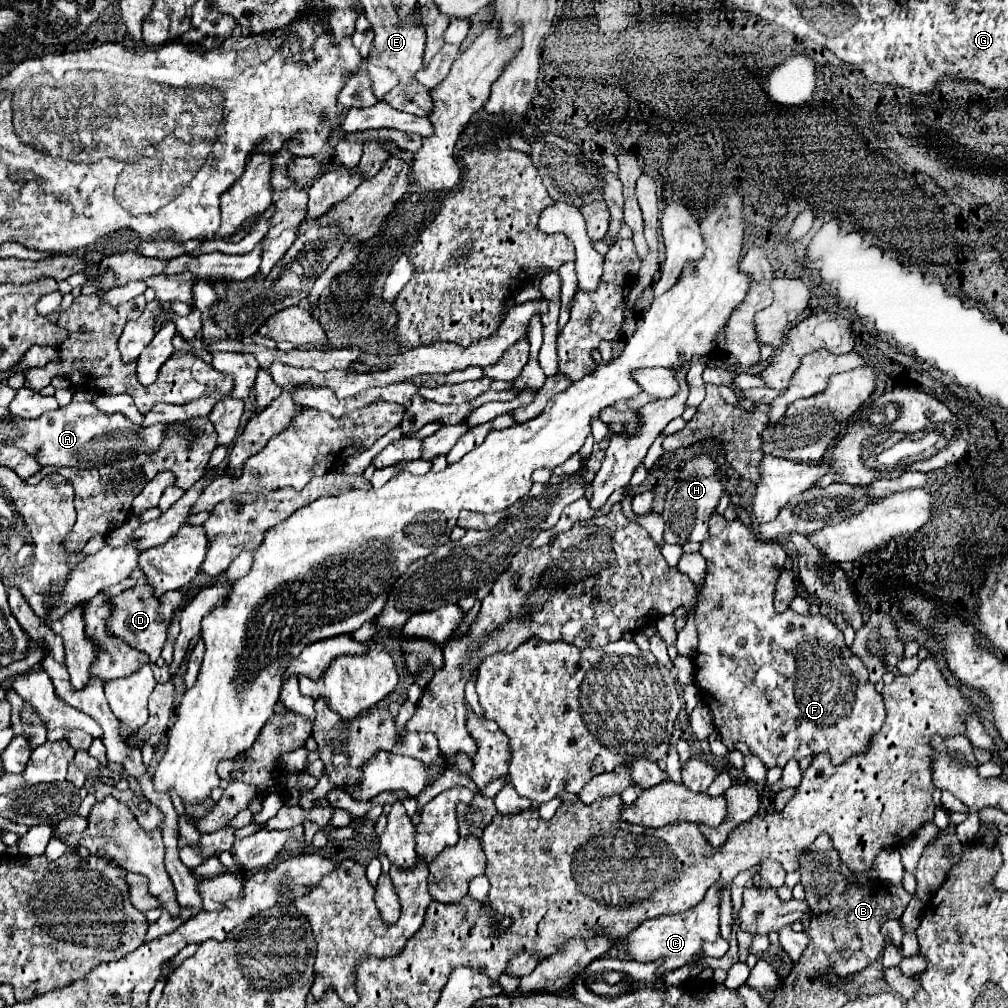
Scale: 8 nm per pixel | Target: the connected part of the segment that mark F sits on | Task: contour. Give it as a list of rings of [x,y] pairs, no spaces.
[[[712,512],[710,516],[710,538],[702,542],[702,548],[700,548],[700,554],[704,556],[708,568],[706,568],[706,580],[704,580],[704,588],[700,592],[700,598],[698,598],[698,608],[696,608],[696,626],[698,626],[698,647],[694,656],[694,684],[700,688],[700,698],[702,702],[712,710],[712,716],[714,716],[714,726],[718,730],[718,734],[722,736],[722,742],[728,750],[736,750],[736,744],[742,742],[748,746],[750,754],[758,756],[766,768],[784,768],[786,762],[790,758],[794,760],[800,760],[804,756],[814,756],[814,754],[820,754],[820,752],[828,752],[830,758],[832,758],[832,764],[842,764],[846,762],[850,756],[854,754],[862,754],[868,750],[870,746],[870,740],[872,736],[880,730],[882,722],[884,722],[884,702],[882,702],[882,696],[876,692],[876,686],[870,684],[868,680],[868,670],[864,666],[862,660],[854,658],[854,654],[850,652],[850,648],[844,644],[844,634],[836,628],[836,624],[822,616],[822,614],[808,614],[808,616],[800,616],[792,610],[786,610],[782,614],[778,614],[774,610],[774,594],[776,594],[776,580],[780,576],[780,572],[784,570],[784,562],[786,562],[786,552],[780,544],[776,542],[764,542],[764,540],[758,540],[752,530],[740,522],[740,520],[730,520],[726,522],[722,514],[718,512]]]

